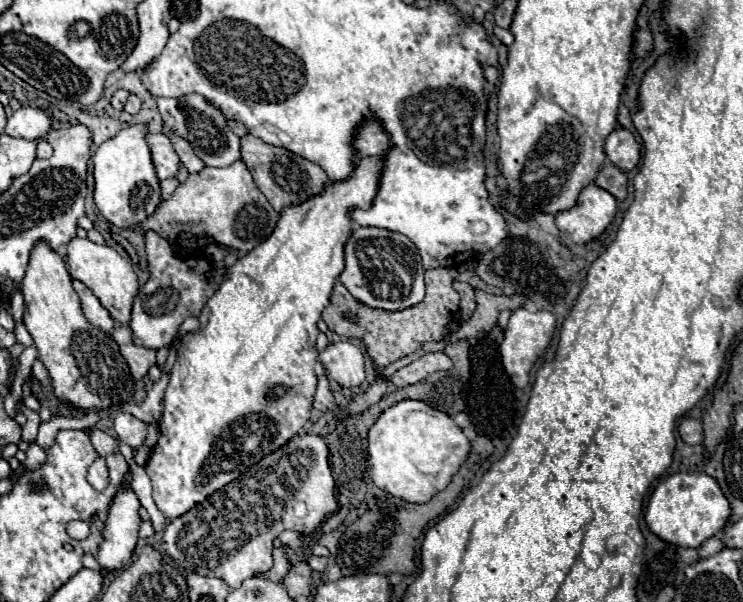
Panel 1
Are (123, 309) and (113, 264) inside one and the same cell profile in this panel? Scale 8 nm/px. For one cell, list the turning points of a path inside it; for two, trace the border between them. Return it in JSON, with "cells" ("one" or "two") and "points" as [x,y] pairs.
{"cells":"one","points":[[117,288]]}

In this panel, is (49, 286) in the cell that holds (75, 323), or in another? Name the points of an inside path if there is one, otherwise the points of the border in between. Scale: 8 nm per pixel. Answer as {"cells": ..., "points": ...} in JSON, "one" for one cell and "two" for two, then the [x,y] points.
{"cells":"one","points":[[65,305]]}

